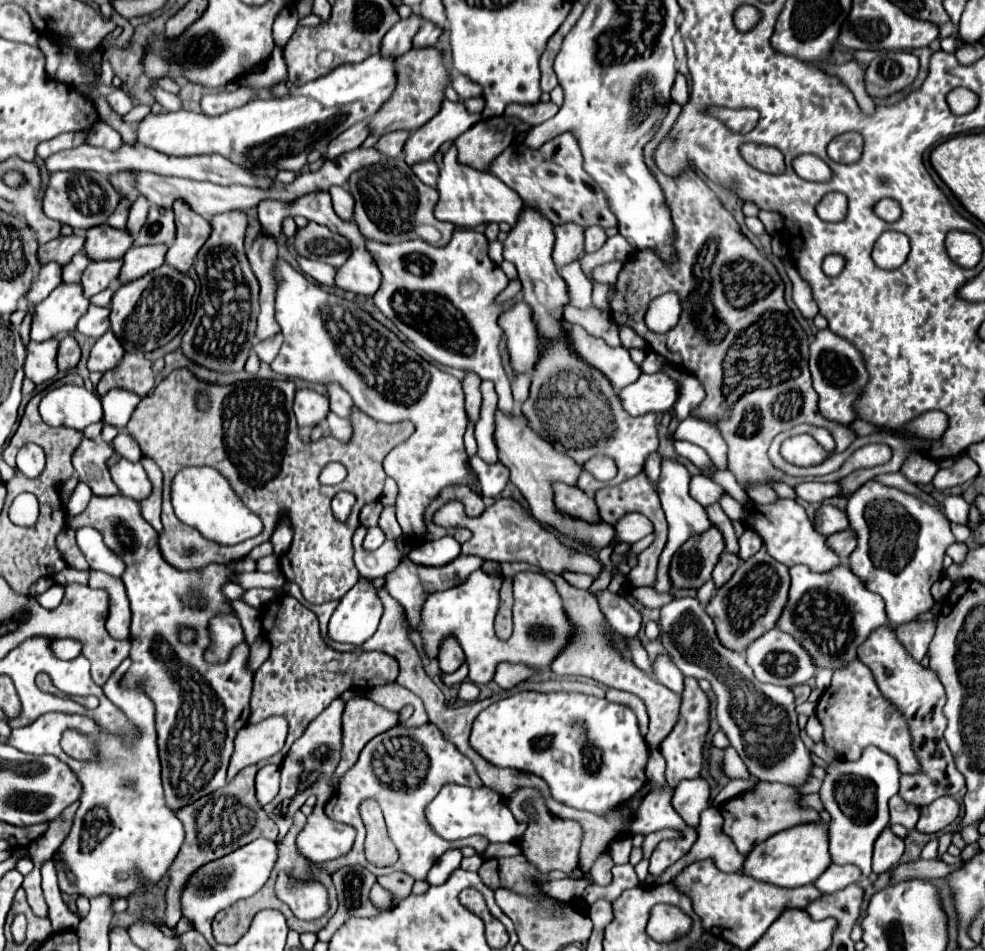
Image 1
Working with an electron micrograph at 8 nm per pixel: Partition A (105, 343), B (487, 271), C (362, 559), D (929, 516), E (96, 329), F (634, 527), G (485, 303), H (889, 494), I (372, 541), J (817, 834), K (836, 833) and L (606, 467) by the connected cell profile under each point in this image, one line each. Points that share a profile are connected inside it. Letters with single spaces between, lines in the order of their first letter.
A
B G
C
D H
E
F
I
J
K
L

